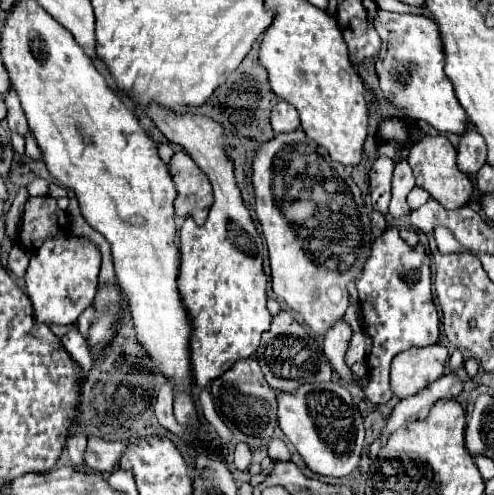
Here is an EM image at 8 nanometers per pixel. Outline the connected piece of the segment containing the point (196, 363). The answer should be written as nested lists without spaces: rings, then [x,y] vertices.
[[[150,106],[144,114],[158,126],[168,142],[182,146],[192,156],[214,186],[214,204],[206,224],[196,226],[186,218],[178,230],[178,290],[192,320],[192,374],[198,386],[206,386],[236,360],[252,356],[260,344],[262,332],[270,328],[272,316],[266,310],[266,276],[262,270],[264,246],[234,182],[232,162],[224,148],[224,128],[208,116],[170,114],[170,110],[158,110],[158,106]]]

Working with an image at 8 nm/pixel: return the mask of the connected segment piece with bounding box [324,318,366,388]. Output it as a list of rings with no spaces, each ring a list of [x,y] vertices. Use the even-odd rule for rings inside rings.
[[[344,318],[334,322],[334,326],[324,334],[324,354],[326,354],[328,362],[334,366],[334,370],[344,380],[356,384],[358,388],[364,388],[366,386],[366,378],[364,380],[354,380],[352,370],[344,364],[344,354],[346,354],[350,336],[352,336],[352,328],[350,328],[350,324]]]

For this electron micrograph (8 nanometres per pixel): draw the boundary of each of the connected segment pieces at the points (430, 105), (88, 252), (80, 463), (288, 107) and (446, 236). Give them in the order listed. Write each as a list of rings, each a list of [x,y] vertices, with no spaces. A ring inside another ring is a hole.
[[[378,10],[374,28],[382,38],[382,48],[380,54],[374,56],[374,66],[380,80],[380,90],[388,102],[402,110],[408,120],[424,120],[438,132],[452,132],[458,136],[464,134],[468,126],[466,112],[458,104],[452,82],[444,74],[446,58],[442,58],[442,42],[438,42],[438,26],[434,26],[434,20],[428,16]],[[406,68],[410,70],[406,72]]]
[[[60,236],[46,240],[30,258],[26,270],[26,294],[32,300],[36,320],[44,324],[70,326],[92,304],[98,288],[100,250],[84,236]]]
[[[78,436],[76,440],[66,440],[66,448],[70,452],[70,460],[74,468],[86,470],[84,464],[84,450],[86,450],[86,436]]]
[[[280,100],[280,102],[274,106],[274,110],[270,112],[270,124],[272,124],[272,130],[274,130],[276,134],[294,132],[294,130],[300,128],[298,110],[296,110],[292,104]]]
[[[438,226],[434,231],[434,236],[438,250],[442,254],[452,254],[452,252],[464,250],[464,246],[454,238],[454,234],[445,226]]]

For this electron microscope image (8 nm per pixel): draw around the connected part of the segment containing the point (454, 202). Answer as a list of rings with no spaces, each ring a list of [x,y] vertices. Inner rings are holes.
[[[444,134],[436,136],[424,136],[418,144],[410,148],[408,162],[416,176],[416,186],[424,188],[434,200],[438,200],[444,208],[456,210],[468,204],[472,194],[472,182],[466,174],[462,174],[456,166],[456,148],[450,144],[450,140]]]

